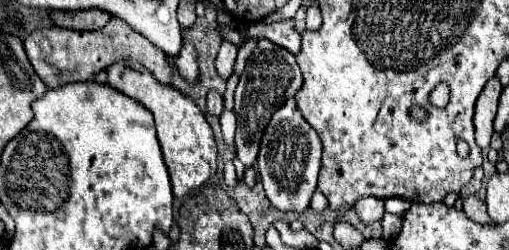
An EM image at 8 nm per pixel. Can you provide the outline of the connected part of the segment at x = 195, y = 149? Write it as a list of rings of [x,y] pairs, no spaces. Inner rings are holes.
[[[117,62],[107,68],[107,84],[117,92],[141,102],[141,106],[153,114],[175,198],[183,198],[187,192],[197,190],[215,174],[217,146],[213,140],[213,130],[189,96],[183,96],[171,86],[159,84],[147,70],[137,70],[127,62]]]

